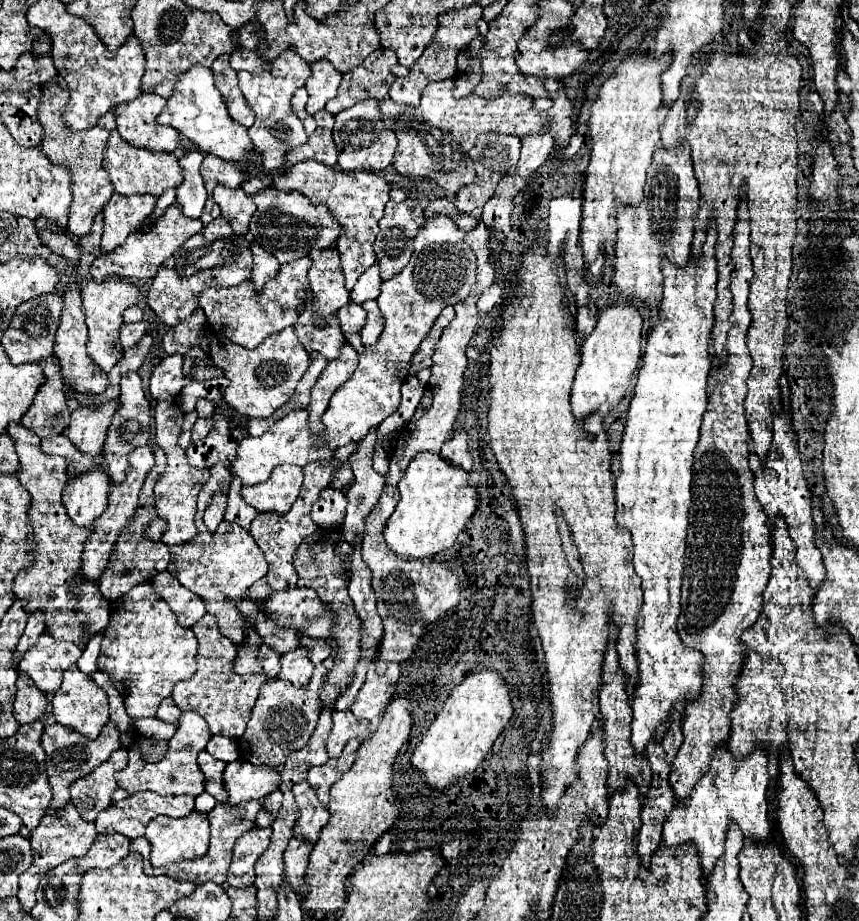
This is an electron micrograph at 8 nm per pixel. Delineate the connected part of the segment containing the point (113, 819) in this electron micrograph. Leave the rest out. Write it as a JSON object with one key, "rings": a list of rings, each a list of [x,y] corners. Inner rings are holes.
{"rings":[[[141,792],[137,796],[129,796],[117,802],[115,806],[109,806],[107,810],[103,810],[95,820],[95,828],[97,828],[97,834],[123,834],[125,838],[135,840],[145,834],[149,820],[153,820],[155,816],[163,814],[163,816],[179,818],[193,812],[193,800],[195,798],[189,798],[189,796],[161,796],[155,792]]]}

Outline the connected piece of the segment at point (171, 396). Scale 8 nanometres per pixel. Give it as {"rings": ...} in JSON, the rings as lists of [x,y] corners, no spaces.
{"rings":[[[181,354],[165,356],[153,368],[151,380],[149,380],[149,392],[155,400],[175,402],[181,388],[185,386],[185,376],[183,376],[181,368],[183,368],[183,356]]]}

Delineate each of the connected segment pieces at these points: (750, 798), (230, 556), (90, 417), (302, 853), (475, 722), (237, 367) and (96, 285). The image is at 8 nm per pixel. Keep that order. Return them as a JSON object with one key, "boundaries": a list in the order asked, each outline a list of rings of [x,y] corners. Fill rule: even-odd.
{"boundaries":[[[[723,742],[717,750],[713,750],[713,760],[709,772],[693,786],[689,800],[675,802],[669,818],[663,826],[663,844],[665,846],[679,846],[679,844],[695,844],[701,854],[703,874],[709,874],[717,862],[717,858],[725,850],[725,832],[729,820],[737,822],[745,838],[753,842],[765,842],[769,838],[769,822],[767,822],[767,802],[765,790],[769,782],[767,772],[767,750],[757,746],[751,754],[743,758],[735,758]]],[[[219,462],[209,470],[209,479],[199,492],[199,502],[197,502],[197,534],[191,542],[185,542],[181,546],[171,546],[171,558],[167,572],[171,572],[181,586],[197,594],[203,602],[209,614],[217,618],[217,626],[223,636],[227,636],[233,644],[241,642],[245,638],[243,634],[243,618],[237,612],[237,602],[243,598],[243,594],[249,590],[253,582],[263,578],[267,574],[267,562],[265,554],[261,554],[261,548],[257,542],[249,536],[249,532],[233,522],[221,522],[217,532],[211,534],[207,526],[203,524],[203,510],[211,500],[211,494],[217,490],[227,492],[229,482],[231,482],[231,472]]],[[[107,402],[95,410],[77,408],[71,412],[71,422],[63,434],[73,442],[73,446],[77,446],[77,450],[89,454],[91,458],[97,458],[103,450],[105,434],[117,408],[117,402]]],[[[291,838],[289,846],[283,854],[283,862],[285,862],[285,876],[287,882],[297,890],[297,896],[303,898],[303,894],[309,890],[303,880],[305,880],[305,870],[307,870],[307,862],[309,862],[309,854],[311,854],[313,846],[309,846],[309,842],[305,842],[305,838]]],[[[481,670],[465,676],[465,680],[453,688],[443,710],[429,726],[423,740],[413,750],[409,762],[425,778],[425,784],[441,794],[457,778],[463,778],[483,762],[493,742],[503,732],[513,714],[509,688],[499,672]]],[[[285,328],[279,334],[271,334],[255,350],[241,348],[229,340],[223,340],[217,334],[211,334],[211,350],[215,366],[221,366],[225,378],[231,380],[225,390],[225,402],[239,414],[251,418],[269,418],[277,408],[281,408],[295,392],[297,382],[309,366],[309,354],[301,348],[299,340],[293,334],[293,328]]],[[[89,278],[89,282],[85,282],[83,286],[83,308],[85,308],[85,316],[87,316],[87,328],[89,328],[89,340],[87,340],[87,354],[95,360],[95,364],[109,374],[113,370],[113,366],[119,364],[119,360],[123,358],[123,348],[119,344],[119,326],[123,324],[123,312],[125,308],[133,306],[139,302],[139,290],[125,280],[119,278],[109,278],[109,280],[93,280]]]]}

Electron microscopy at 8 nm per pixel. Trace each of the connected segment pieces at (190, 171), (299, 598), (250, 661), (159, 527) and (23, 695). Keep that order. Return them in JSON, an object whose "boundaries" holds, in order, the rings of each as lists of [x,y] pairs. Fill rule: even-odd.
{"boundaries":[[[[189,150],[185,156],[179,158],[179,166],[183,170],[183,182],[181,186],[175,188],[175,192],[177,192],[177,202],[181,204],[185,216],[199,216],[207,200],[203,178],[199,174],[201,162],[203,154],[197,150]]],[[[293,588],[293,590],[281,590],[281,594],[269,594],[269,602],[265,602],[265,616],[269,620],[275,620],[281,628],[295,628],[299,634],[311,636],[311,638],[331,638],[331,628],[335,622],[335,616],[329,612],[327,606],[317,598],[317,592],[313,588]]],[[[249,644],[241,654],[237,654],[235,662],[235,672],[237,674],[261,674],[261,666],[257,662],[257,646]]],[[[157,516],[147,527],[145,535],[148,539],[156,541],[156,535],[163,535],[166,526],[165,520]]],[[[19,672],[17,678],[17,696],[13,702],[13,716],[19,724],[31,724],[45,714],[47,698],[37,690],[33,680],[27,674]]]]}

